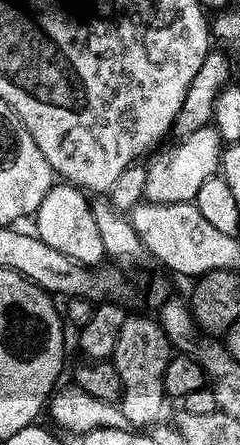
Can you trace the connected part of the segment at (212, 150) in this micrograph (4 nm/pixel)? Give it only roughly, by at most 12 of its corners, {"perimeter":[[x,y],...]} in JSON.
{"perimeter":[[205,125],[147,166],[143,198],[193,202],[224,142]]}

